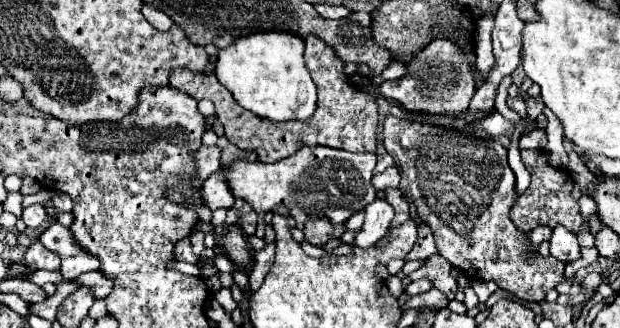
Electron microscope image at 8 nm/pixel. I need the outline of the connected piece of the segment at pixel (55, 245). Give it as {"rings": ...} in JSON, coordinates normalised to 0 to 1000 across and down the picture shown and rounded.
{"rings":[[[92,674],[66,710],[66,735],[76,759],[95,771],[98,784],[98,838],[115,857],[124,851],[131,832],[160,826],[160,796],[147,771],[140,771],[118,723],[115,698],[95,686]]]}

